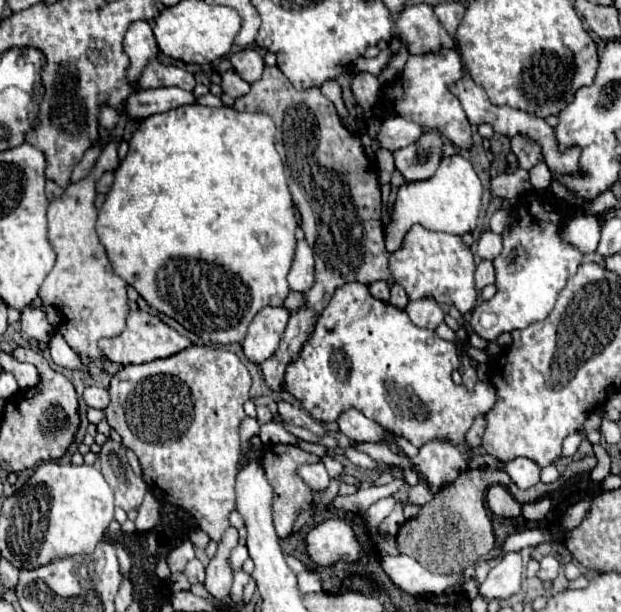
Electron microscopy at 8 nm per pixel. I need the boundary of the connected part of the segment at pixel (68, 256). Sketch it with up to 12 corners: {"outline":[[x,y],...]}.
{"outline":[[118,144],[48,206],[56,266],[38,298],[84,360],[130,312],[96,236],[96,182]]}

